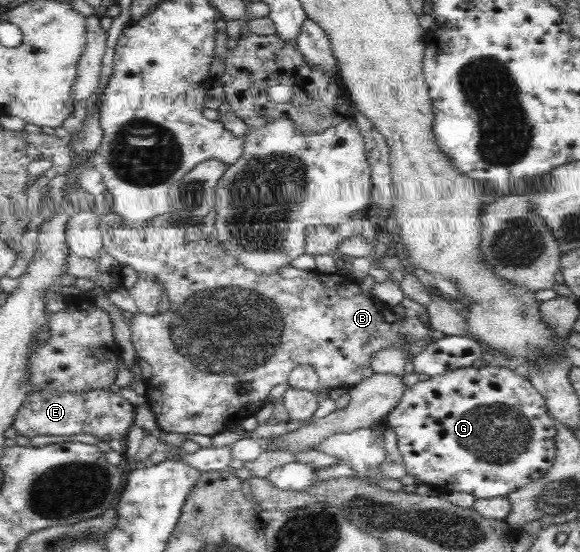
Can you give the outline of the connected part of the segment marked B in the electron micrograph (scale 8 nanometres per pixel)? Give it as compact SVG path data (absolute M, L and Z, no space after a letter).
M92 162L84 164L78 168L78 182L81 189L93 196L92 211L100 218L99 230L103 241L103 249L106 253L112 255L112 258L116 259L120 264L130 265L136 272L141 275L155 277L163 285L164 291L171 307L168 312L164 314L146 315L142 314L140 310L133 314L133 317L127 320L130 328L130 340L136 350L136 357L144 358L152 366L152 374L148 380L144 380L146 383L146 393L143 397L143 402L148 404L155 414L156 423L158 428L166 433L176 432L183 434L204 434L213 436L227 430L233 424L241 423L242 420L255 416L256 413L269 402L268 394L274 386L278 384L284 384L290 376L290 373L294 368L298 366L308 366L314 369L319 378L319 385L321 389L328 390L329 392L340 392L348 390L351 386L357 384L357 382L363 381L364 378L371 377L372 371L368 367L368 362L372 358L372 354L376 354L378 350L386 348L386 346L392 346L392 344L398 344L398 342L406 342L406 344L412 344L414 340L418 338L424 338L430 334L430 328L424 328L416 317L410 316L406 320L394 316L386 305L375 297L364 298L360 292L358 292L358 284L354 284L354 280L350 280L350 277L336 276L336 273L330 273L330 276L326 276L325 273L319 273L318 271L302 271L300 269L293 268L292 266L284 266L283 269L276 269L274 273L254 273L252 269L245 269L245 266L241 265L241 262L237 261L237 258L229 256L225 246L221 245L221 241L217 236L208 238L204 234L203 228L197 228L192 230L191 228L182 228L182 226L175 226L173 224L173 216L171 213L167 213L157 218L154 218L148 227L131 230L127 227L123 227L123 221L112 212L112 199L111 194L106 190L104 186L101 174L96 172Z

